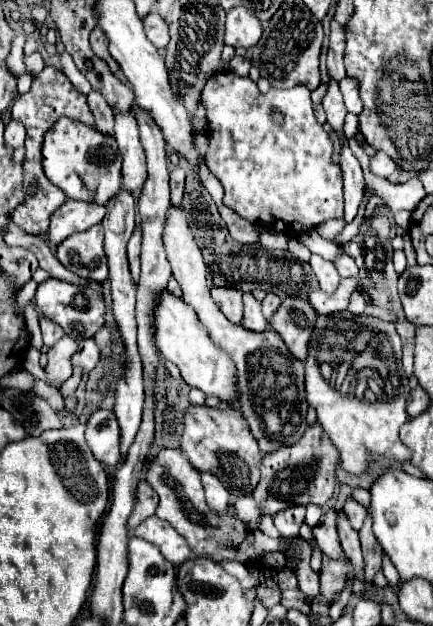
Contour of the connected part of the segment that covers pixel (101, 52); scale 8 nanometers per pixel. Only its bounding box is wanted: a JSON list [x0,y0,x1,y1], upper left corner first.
[90,26,120,72]

